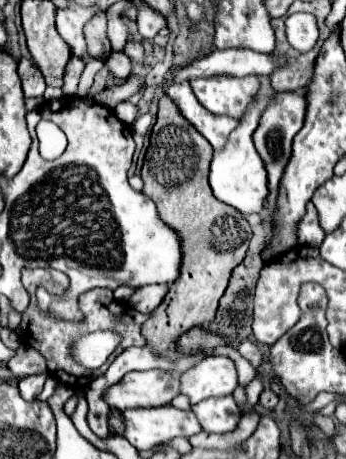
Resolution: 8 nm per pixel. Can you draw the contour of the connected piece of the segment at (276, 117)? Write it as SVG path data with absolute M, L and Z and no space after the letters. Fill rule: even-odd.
M281 91L275 93L271 97L271 103L265 107L259 127L253 133L253 143L257 153L261 155L265 169L269 173L269 197L267 197L267 209L273 211L275 207L275 189L279 187L283 169L291 157L291 141L297 135L297 131L303 127L303 119L305 119L305 111L307 111L307 99L305 95L297 93L297 91Z

